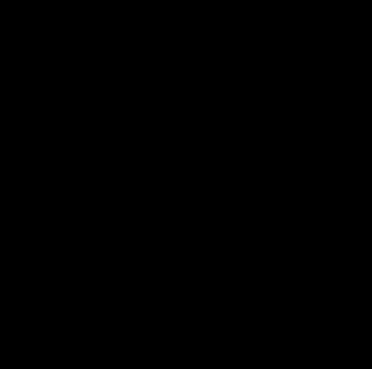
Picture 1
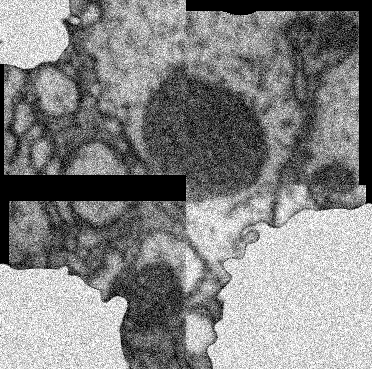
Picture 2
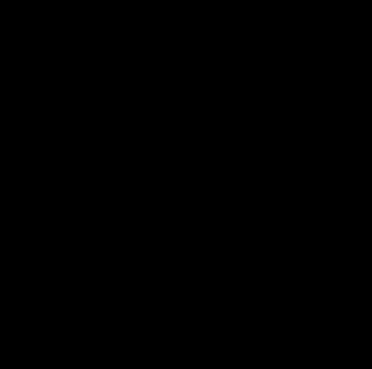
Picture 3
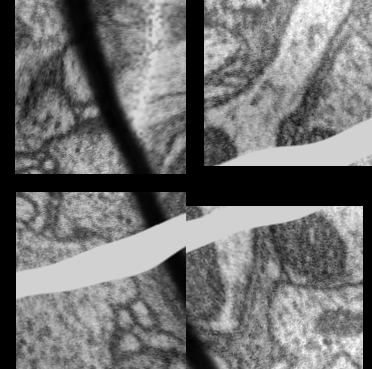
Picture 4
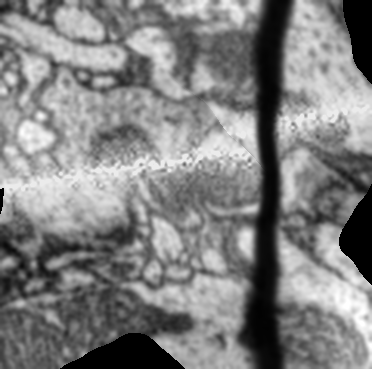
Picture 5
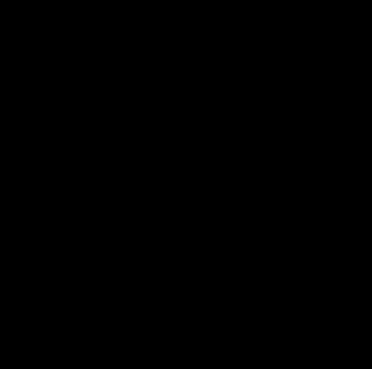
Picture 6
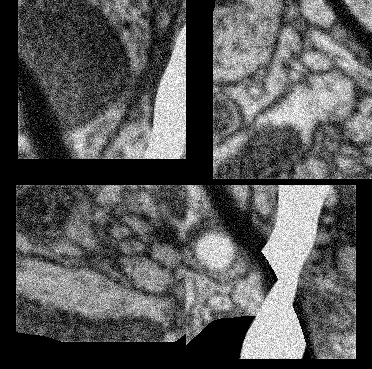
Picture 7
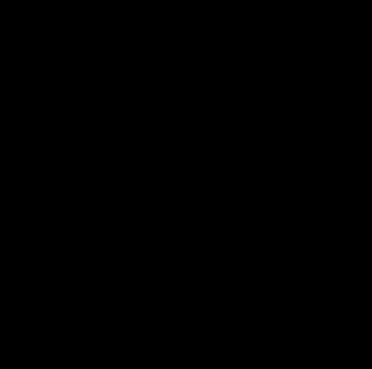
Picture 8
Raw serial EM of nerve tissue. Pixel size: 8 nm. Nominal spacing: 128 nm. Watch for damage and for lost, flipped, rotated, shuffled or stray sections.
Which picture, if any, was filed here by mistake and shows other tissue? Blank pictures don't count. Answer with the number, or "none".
none

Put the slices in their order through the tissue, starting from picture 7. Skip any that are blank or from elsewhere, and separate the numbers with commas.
7, 2, 5, 4

